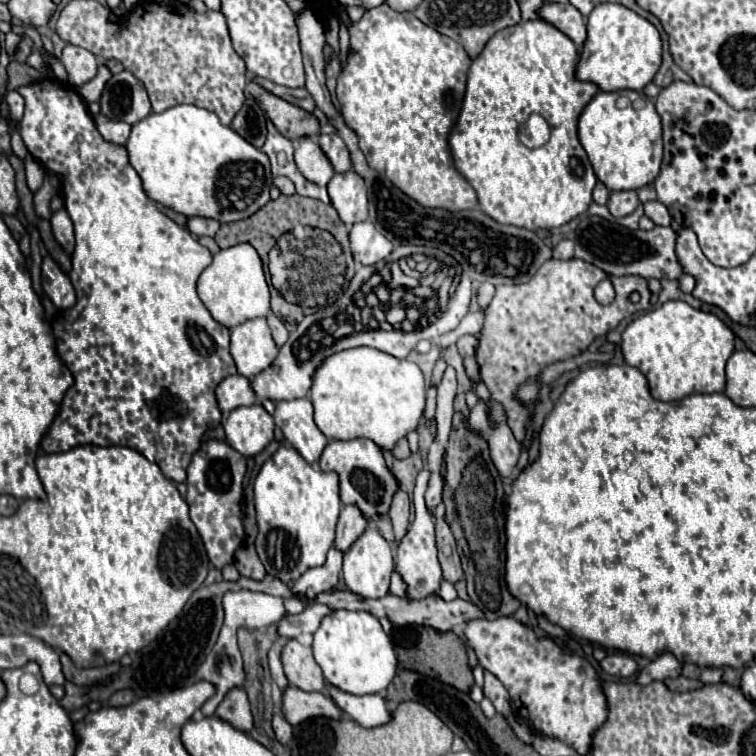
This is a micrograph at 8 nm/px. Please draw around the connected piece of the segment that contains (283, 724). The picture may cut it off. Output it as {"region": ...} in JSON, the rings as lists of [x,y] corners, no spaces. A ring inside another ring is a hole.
{"region":[[[276,714],[272,718],[272,728],[274,728],[274,734],[276,734],[278,742],[280,744],[288,744],[288,740],[292,738],[292,726],[280,714]]]}

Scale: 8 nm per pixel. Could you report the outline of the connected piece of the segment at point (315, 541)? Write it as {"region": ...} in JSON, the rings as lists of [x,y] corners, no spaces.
{"region":[[[282,444],[262,464],[256,476],[254,504],[258,520],[258,536],[254,544],[270,576],[292,584],[308,568],[324,564],[326,552],[334,544],[334,530],[342,506],[336,472],[322,472],[308,464],[296,448]]]}

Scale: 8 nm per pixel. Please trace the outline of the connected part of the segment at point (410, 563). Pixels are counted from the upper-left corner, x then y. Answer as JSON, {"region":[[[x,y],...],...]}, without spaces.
{"region":[[[424,466],[418,476],[416,476],[416,488],[414,488],[414,508],[416,508],[416,516],[414,522],[410,524],[406,536],[400,540],[398,548],[396,548],[396,566],[394,570],[402,576],[404,584],[406,584],[406,596],[408,600],[422,600],[426,596],[432,596],[434,592],[438,592],[440,588],[440,580],[442,580],[442,570],[440,570],[440,562],[436,558],[436,536],[434,536],[434,520],[426,510],[424,504],[424,492],[428,488],[428,480],[430,480],[430,470],[428,466]]]}

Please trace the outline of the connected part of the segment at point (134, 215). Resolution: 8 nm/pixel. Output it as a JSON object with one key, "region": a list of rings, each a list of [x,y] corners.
{"region":[[[46,78],[46,80],[32,82],[28,86],[20,86],[18,92],[22,94],[24,104],[26,104],[24,118],[22,118],[22,140],[28,148],[28,152],[34,156],[34,160],[40,162],[40,166],[46,172],[54,172],[60,176],[60,180],[62,180],[60,196],[64,198],[64,208],[66,208],[70,220],[74,222],[74,234],[76,234],[76,248],[72,254],[72,272],[70,272],[70,280],[72,280],[72,286],[76,290],[76,304],[62,312],[58,324],[52,324],[58,356],[64,360],[64,364],[72,372],[74,384],[68,388],[68,392],[60,404],[60,412],[48,428],[48,434],[44,434],[44,438],[40,440],[40,448],[44,452],[56,452],[56,450],[70,450],[72,446],[82,446],[84,442],[96,442],[96,446],[112,446],[112,444],[132,446],[132,450],[138,450],[150,462],[158,464],[158,468],[162,470],[162,474],[166,478],[170,478],[174,482],[186,482],[186,468],[192,460],[192,454],[200,448],[202,436],[222,422],[222,412],[218,410],[214,390],[226,376],[236,374],[236,366],[234,366],[234,360],[232,360],[230,350],[228,350],[228,346],[230,346],[228,328],[218,324],[210,316],[210,312],[206,310],[206,306],[202,304],[202,300],[196,294],[196,280],[202,274],[202,270],[212,262],[212,254],[186,228],[178,226],[166,214],[162,214],[156,208],[156,204],[146,196],[146,192],[142,190],[140,176],[130,166],[126,146],[118,146],[118,144],[112,144],[112,142],[102,138],[102,134],[96,130],[96,124],[94,124],[94,118],[88,110],[88,104],[82,100],[80,92],[72,84],[60,82],[58,78]]]}

